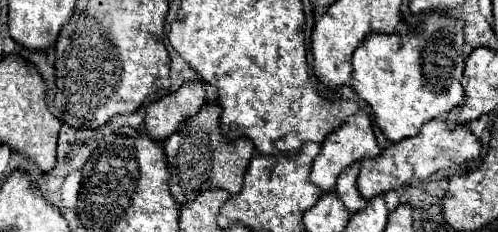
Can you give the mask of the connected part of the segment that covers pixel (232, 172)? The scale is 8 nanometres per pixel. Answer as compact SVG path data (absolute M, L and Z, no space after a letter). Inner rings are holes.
M218 104L202 106L202 110L196 116L188 118L180 126L180 130L164 142L164 154L170 168L170 192L174 194L178 206L192 202L202 188L224 188L230 196L236 196L242 190L246 164L254 156L254 146L248 138L224 138L218 126L220 112L222 110Z

